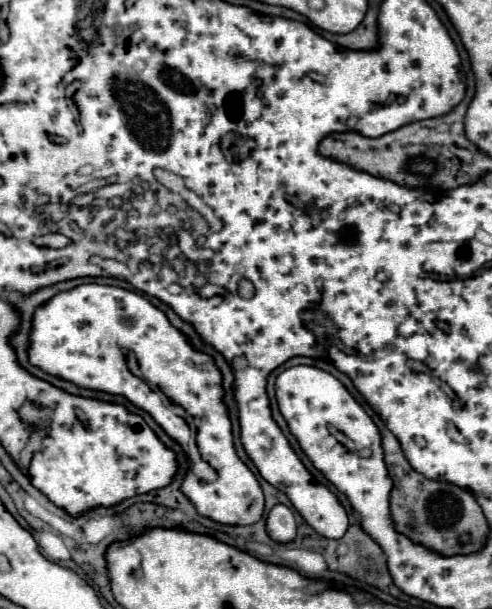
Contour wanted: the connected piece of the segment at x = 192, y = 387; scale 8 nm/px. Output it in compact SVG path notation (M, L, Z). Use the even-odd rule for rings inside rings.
M78 285L76 289L56 293L52 299L48 299L44 305L36 307L32 315L32 329L28 335L30 347L28 347L28 361L30 365L42 369L48 375L54 375L64 381L72 381L74 385L90 391L104 391L110 395L122 395L126 397L134 407L144 409L150 413L150 417L162 427L162 429L177 443L181 445L184 452L191 440L191 431L187 422L178 415L171 414L169 406L160 401L160 397L154 395L150 385L156 385L174 405L180 405L186 409L188 415L196 417L196 445L202 455L202 459L216 471L217 479L214 482L206 482L199 479L192 472L189 472L183 480L181 491L190 499L190 503L196 507L196 511L202 517L208 517L222 525L252 525L256 523L264 513L264 495L262 489L254 477L254 473L238 459L234 443L232 443L232 425L228 419L226 405L222 403L222 375L216 369L212 357L206 353L194 351L186 337L174 329L166 315L156 309L146 297L120 289L110 285ZM132 351L138 359L140 371L146 375L146 381L134 377L124 363L124 353Z

